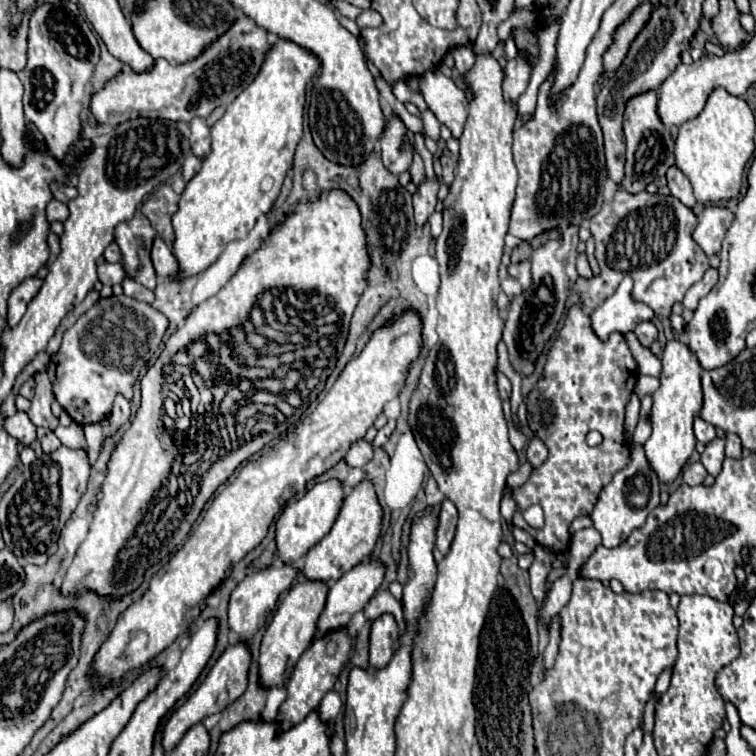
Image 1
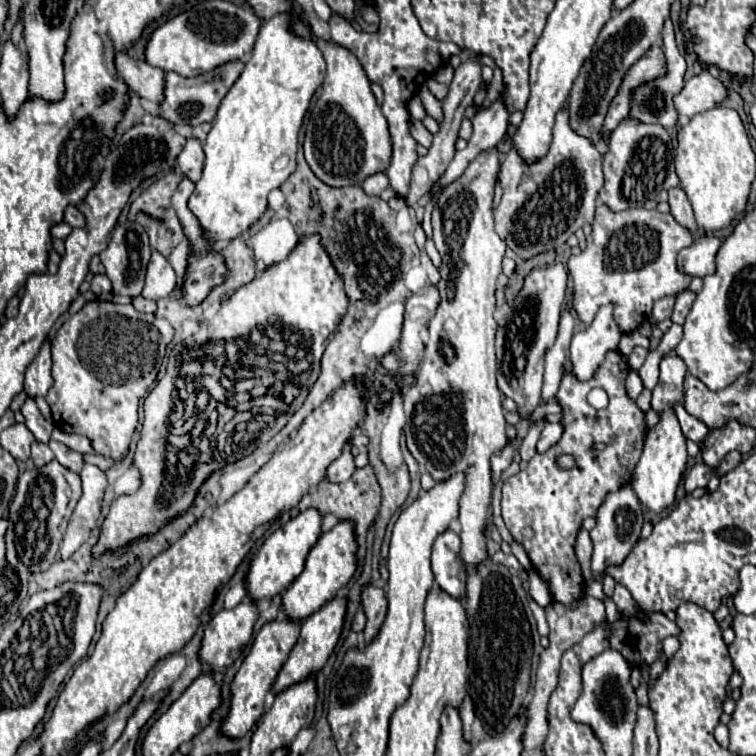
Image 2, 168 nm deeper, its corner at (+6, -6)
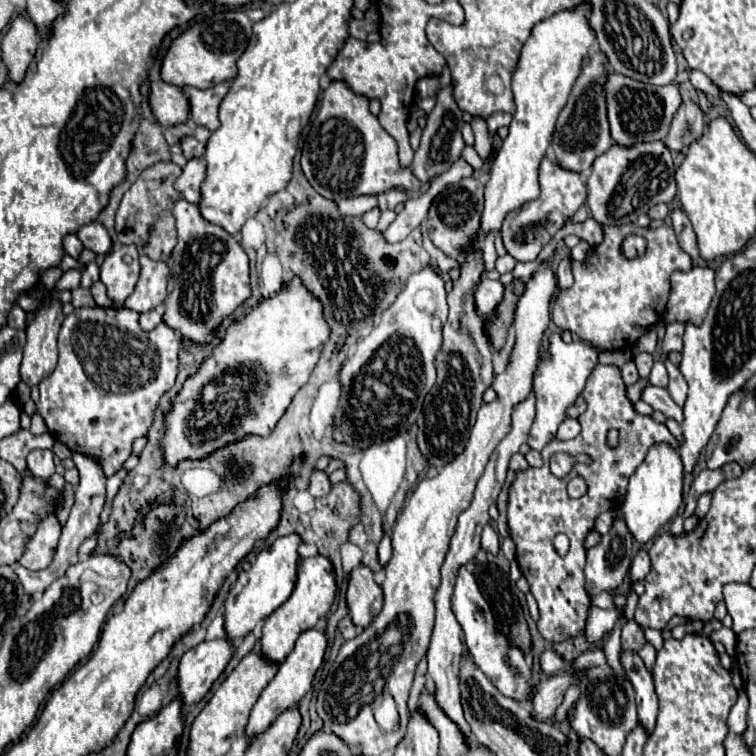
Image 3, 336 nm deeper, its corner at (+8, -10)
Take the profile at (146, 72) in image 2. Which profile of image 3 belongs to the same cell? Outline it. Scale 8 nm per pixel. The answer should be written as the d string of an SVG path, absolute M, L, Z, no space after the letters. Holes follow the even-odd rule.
M158 80L158 82L152 82L150 90L152 90L150 106L152 106L152 112L160 126L170 128L170 126L184 124L188 120L188 116L190 116L188 114L190 112L188 96L178 86Z

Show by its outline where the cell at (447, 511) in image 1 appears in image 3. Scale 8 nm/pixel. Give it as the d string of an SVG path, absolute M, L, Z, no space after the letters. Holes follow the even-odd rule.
M460 568L460 572L458 572L454 596L452 596L452 608L464 630L464 644L466 644L472 660L476 662L476 666L492 680L492 684L504 696L514 698L518 702L530 702L532 696L536 694L536 682L532 682L532 666L528 664L524 652L518 646L512 646L506 640L506 636L498 630L490 604L486 602L474 576L466 568Z

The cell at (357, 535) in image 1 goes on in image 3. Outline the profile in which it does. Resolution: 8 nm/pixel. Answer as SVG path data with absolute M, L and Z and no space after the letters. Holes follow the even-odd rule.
M320 554L306 558L298 564L298 578L296 578L296 586L294 592L290 594L290 598L268 616L268 620L264 622L262 628L262 636L260 636L260 652L264 658L272 660L274 664L282 664L286 660L286 656L292 652L298 636L304 630L310 630L316 626L316 622L326 616L330 612L330 606L336 598L336 578L334 578L334 568L328 562L328 558L320 558Z

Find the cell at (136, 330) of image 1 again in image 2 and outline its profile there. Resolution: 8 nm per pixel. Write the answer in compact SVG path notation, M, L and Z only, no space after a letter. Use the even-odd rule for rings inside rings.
M92 300L78 314L64 322L52 340L52 378L54 384L46 396L46 402L52 408L54 426L82 434L90 438L94 450L102 456L120 458L130 444L130 436L138 424L138 402L154 384L160 358L166 356L166 346L174 336L170 322L156 318L154 314L142 314L132 304L114 304Z

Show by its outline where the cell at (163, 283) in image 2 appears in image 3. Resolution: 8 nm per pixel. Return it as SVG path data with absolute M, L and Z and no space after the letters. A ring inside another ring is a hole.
M140 256L140 278L134 292L126 298L124 308L130 308L138 314L154 310L166 298L166 284L170 278L170 268L162 260L152 260Z

